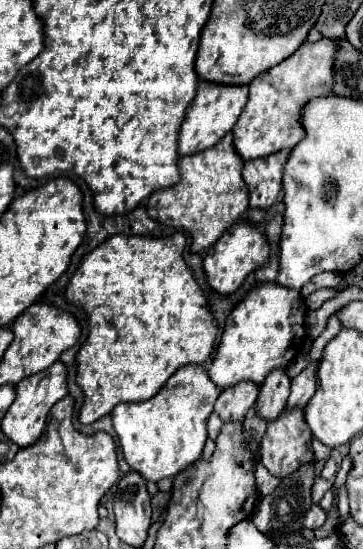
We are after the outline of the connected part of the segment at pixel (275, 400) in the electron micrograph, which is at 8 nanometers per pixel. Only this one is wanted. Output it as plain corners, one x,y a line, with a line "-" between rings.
276,368
268,380
260,386
260,394
256,400
256,414
262,418
266,424
276,420
286,406
286,400
290,396
290,378
286,370

